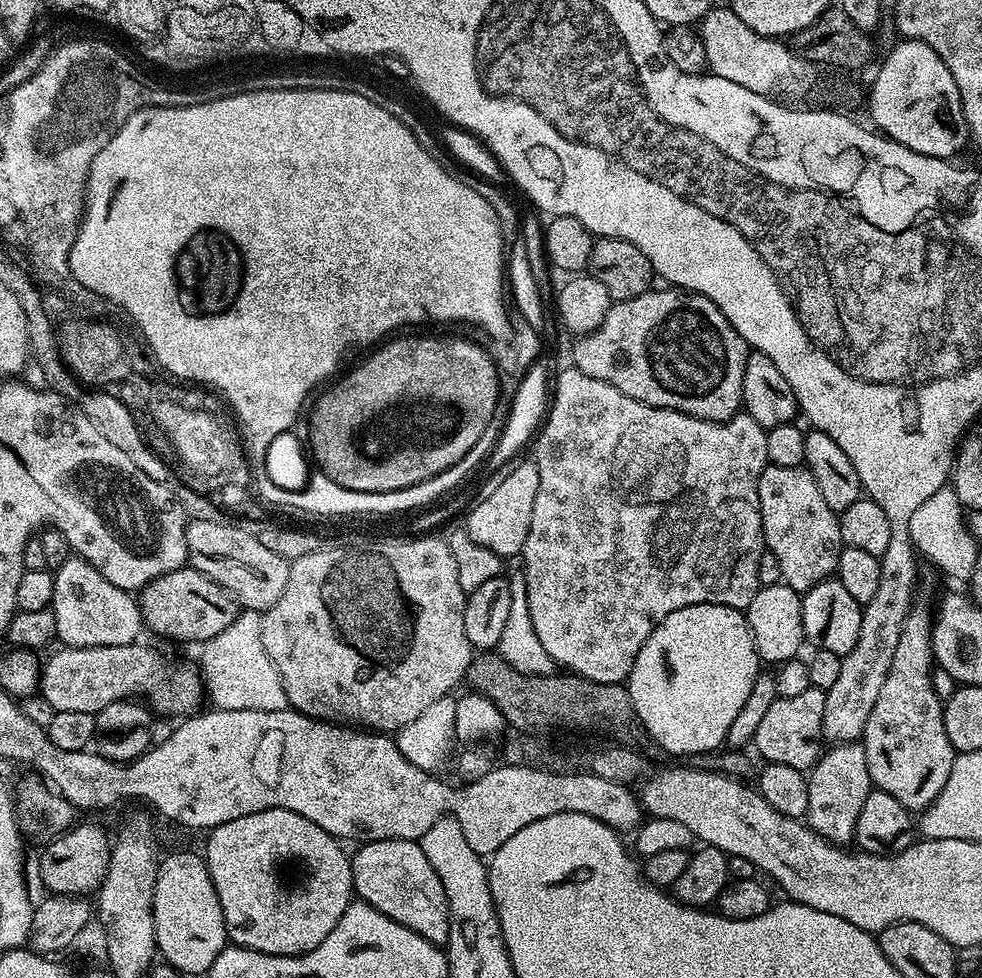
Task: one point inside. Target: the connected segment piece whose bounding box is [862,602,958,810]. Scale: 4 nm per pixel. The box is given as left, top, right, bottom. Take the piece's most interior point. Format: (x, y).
(909, 757)

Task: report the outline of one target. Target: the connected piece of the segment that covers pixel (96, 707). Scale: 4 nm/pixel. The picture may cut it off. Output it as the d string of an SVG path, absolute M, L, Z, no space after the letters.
M144 642L123 644L122 646L86 646L85 648L57 647L57 652L40 669L39 695L50 704L53 712L62 710L79 710L82 714L100 712L110 702L139 698L147 703L153 713L164 718L185 718L201 711L200 699L206 696L206 689L201 676L195 667L188 664L168 664L160 652L147 648Z

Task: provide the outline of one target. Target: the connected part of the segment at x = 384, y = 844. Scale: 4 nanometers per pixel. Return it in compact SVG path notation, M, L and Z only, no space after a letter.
M370 840L359 847L351 857L355 895L432 944L447 945L450 918L446 890L422 846L415 840Z

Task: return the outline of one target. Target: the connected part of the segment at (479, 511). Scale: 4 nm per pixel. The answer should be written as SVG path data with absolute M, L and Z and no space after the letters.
M535 463L515 464L500 476L505 475L493 486L492 493L482 497L469 510L466 524L470 538L474 538L478 546L486 546L486 550L494 550L494 554L505 558L519 557L523 553L526 534L530 534L530 514L534 514L534 497L538 494L538 470Z

